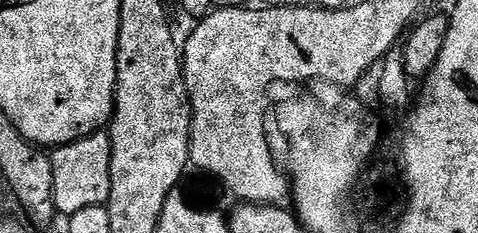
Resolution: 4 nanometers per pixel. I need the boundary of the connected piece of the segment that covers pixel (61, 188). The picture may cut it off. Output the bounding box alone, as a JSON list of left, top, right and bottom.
[50,130,112,217]

